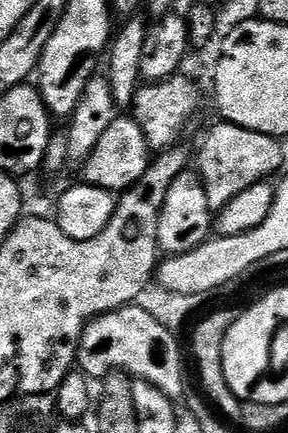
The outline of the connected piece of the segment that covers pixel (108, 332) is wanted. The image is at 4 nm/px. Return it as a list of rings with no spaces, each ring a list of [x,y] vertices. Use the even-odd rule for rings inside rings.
[[[126,305],[86,323],[82,337],[78,339],[76,364],[89,377],[105,378],[115,369],[121,369],[156,386],[164,395],[178,398],[187,388],[186,376],[182,373],[182,348],[176,337],[177,333],[160,324],[149,307]]]

